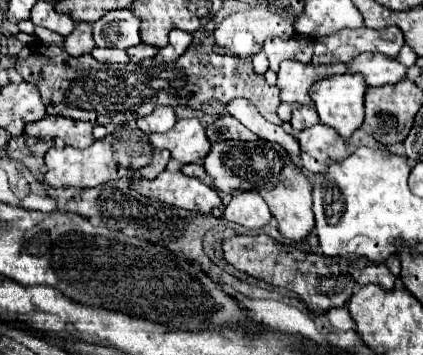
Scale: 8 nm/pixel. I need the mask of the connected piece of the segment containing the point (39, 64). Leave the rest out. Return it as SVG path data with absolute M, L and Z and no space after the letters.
M30 43L18 53L16 71L24 77L24 81L34 83L40 89L48 115L90 121L94 125L128 123L152 113L158 105L186 105L210 115L220 115L226 113L224 105L234 97L254 101L258 111L270 123L282 125L282 119L276 113L280 105L278 87L270 87L262 75L254 73L252 59L188 49L174 63L144 59L140 63L110 65L94 61L92 55L70 57L62 47L56 45Z

